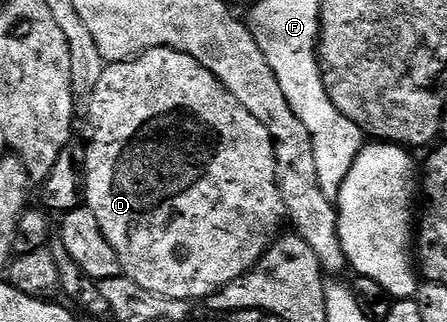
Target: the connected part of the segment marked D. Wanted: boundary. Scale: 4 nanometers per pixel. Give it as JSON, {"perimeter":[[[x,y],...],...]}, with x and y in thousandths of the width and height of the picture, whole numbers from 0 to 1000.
{"perimeter":[[[338,149],[315,161],[311,174],[295,177],[293,186],[275,186],[262,199],[244,196],[219,267],[210,267],[210,292],[206,307],[195,314],[192,335],[197,373],[206,382],[206,438],[197,447],[197,475],[190,469],[183,484],[183,609],[192,624],[192,643],[206,655],[210,677],[219,677],[219,702],[228,702],[237,752],[255,764],[255,789],[264,789],[275,854],[309,876],[318,901],[336,901],[336,913],[414,938],[456,938],[485,901],[573,829],[591,783],[624,730],[642,658],[626,571],[617,562],[617,494],[609,432],[600,425],[577,366],[568,366],[568,354],[559,354],[550,329],[530,317],[523,292],[506,283],[445,193],[425,180],[425,168],[407,168],[387,149]]]}

